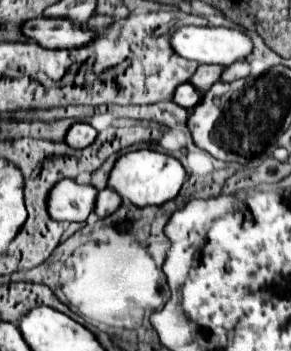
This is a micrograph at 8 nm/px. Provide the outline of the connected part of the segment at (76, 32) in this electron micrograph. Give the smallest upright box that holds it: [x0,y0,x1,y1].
[22,18,96,48]

